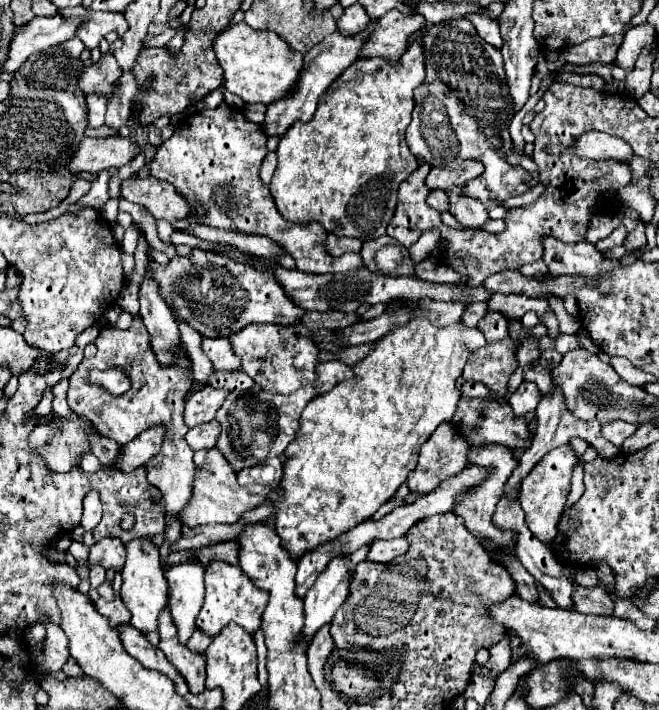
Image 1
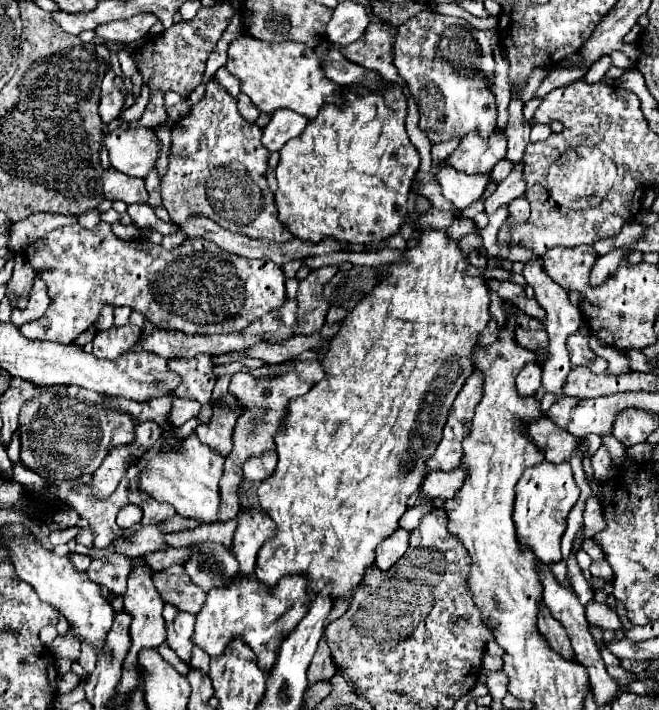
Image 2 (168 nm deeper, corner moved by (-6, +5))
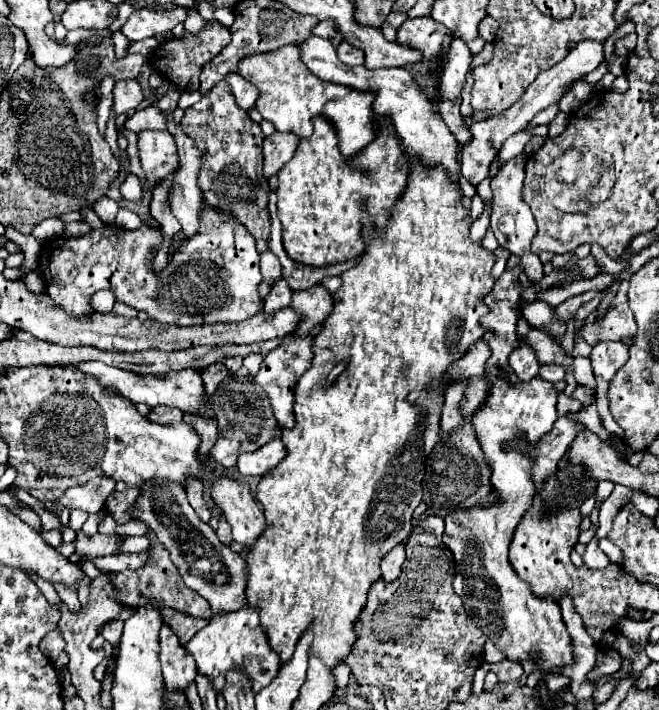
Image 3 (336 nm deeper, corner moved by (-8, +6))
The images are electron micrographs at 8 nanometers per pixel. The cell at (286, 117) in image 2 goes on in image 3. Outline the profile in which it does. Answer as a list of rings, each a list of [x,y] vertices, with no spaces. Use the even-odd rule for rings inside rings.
[[[274,133],[264,139],[262,151],[264,151],[264,167],[262,175],[264,179],[270,179],[276,175],[288,159],[292,159],[298,145],[298,137],[292,137],[292,133]]]

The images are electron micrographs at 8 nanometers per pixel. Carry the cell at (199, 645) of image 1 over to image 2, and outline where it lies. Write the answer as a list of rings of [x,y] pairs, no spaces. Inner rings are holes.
[[[194,646],[194,650],[192,650],[192,666],[194,668],[202,668],[202,670],[206,670],[208,672],[208,662],[210,662],[210,656],[202,650],[202,648],[198,648],[198,646]]]

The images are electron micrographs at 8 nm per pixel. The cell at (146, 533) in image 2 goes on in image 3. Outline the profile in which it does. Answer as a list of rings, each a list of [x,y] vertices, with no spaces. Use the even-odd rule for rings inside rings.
[[[76,531],[76,539],[74,539],[74,547],[76,553],[80,557],[88,555],[88,557],[102,557],[102,555],[112,555],[116,553],[120,537],[116,535],[84,535],[82,531]]]

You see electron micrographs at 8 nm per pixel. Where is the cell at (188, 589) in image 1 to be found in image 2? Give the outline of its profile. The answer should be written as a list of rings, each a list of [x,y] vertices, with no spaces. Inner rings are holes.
[[[174,604],[164,606],[164,620],[166,620],[166,630],[168,638],[166,642],[176,650],[180,660],[190,662],[190,652],[192,652],[192,634],[194,634],[194,624],[196,616],[190,612],[178,610]]]

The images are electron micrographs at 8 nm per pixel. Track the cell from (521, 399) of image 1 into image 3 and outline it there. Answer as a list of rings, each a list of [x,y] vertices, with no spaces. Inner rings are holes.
[[[520,341],[518,347],[510,353],[508,363],[518,373],[518,377],[524,379],[524,381],[530,381],[532,377],[536,377],[538,369],[540,369],[540,363],[536,359],[534,349],[528,343],[524,343],[524,341]]]

